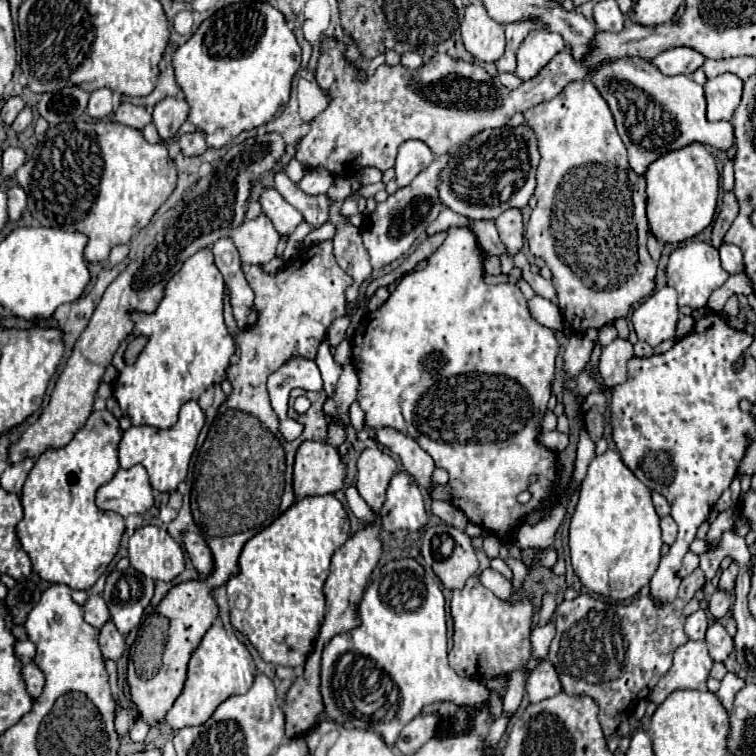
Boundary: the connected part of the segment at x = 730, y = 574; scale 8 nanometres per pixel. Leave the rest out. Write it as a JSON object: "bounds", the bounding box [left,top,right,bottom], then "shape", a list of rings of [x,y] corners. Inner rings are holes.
{"bounds":[718,562,738,590],"shape":[[[732,562],[726,570],[723,570],[719,580],[718,589],[725,590],[733,588],[738,575],[738,566]]]}

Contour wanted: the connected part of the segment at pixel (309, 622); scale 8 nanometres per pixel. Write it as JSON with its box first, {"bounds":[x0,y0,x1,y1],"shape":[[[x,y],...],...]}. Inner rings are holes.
{"bounds":[226,494,350,668],"shape":[[[324,494],[324,496],[308,496],[298,500],[268,528],[264,528],[262,532],[258,532],[254,538],[246,542],[238,560],[240,572],[232,576],[226,584],[228,602],[230,602],[230,620],[232,626],[238,632],[242,632],[250,640],[250,644],[260,652],[262,660],[278,666],[298,668],[304,666],[306,658],[314,652],[314,642],[318,638],[320,624],[326,614],[326,596],[322,588],[330,574],[330,558],[334,550],[346,542],[348,536],[350,536],[348,512],[344,510],[338,498],[334,498],[332,494]],[[238,594],[248,596],[250,604],[246,610],[238,610],[234,606]]]}

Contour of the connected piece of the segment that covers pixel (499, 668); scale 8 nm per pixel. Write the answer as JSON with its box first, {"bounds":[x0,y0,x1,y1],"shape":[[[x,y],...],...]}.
{"bounds":[448,576,536,696],"shape":[[[472,576],[464,588],[452,592],[450,614],[454,620],[454,636],[452,650],[448,652],[452,670],[462,678],[478,680],[480,684],[486,684],[490,692],[504,696],[508,688],[508,676],[514,670],[528,672],[526,664],[532,656],[530,630],[534,612],[536,608],[526,594],[520,598],[500,600],[486,590],[486,586],[482,586],[478,576]]]}

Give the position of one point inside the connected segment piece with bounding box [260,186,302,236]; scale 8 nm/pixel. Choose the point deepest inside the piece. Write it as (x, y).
(285, 217)

